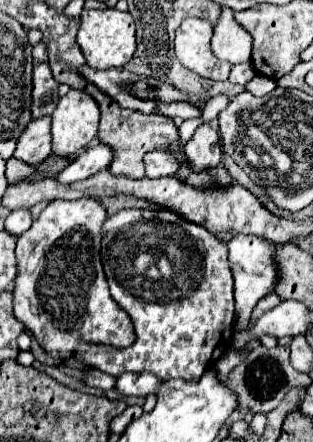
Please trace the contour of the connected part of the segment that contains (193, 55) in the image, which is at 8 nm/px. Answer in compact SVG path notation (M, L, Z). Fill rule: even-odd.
M196 16L184 18L176 30L176 58L202 78L228 80L232 64L222 62L212 54L210 38L212 24L208 20Z

